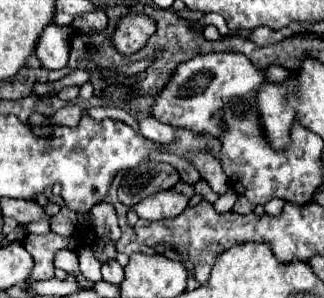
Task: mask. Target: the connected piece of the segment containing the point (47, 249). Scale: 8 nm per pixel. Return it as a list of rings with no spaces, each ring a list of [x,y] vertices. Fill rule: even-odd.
[[[77,228],[77,232],[73,236],[61,236],[61,234],[55,234],[55,232],[27,234],[21,240],[21,244],[33,256],[33,262],[35,262],[27,282],[39,282],[39,280],[53,278],[55,252],[59,252],[59,250],[75,252],[79,246],[85,246],[85,244],[91,246],[93,242],[95,242],[95,234],[93,234],[91,228],[89,230]]]

